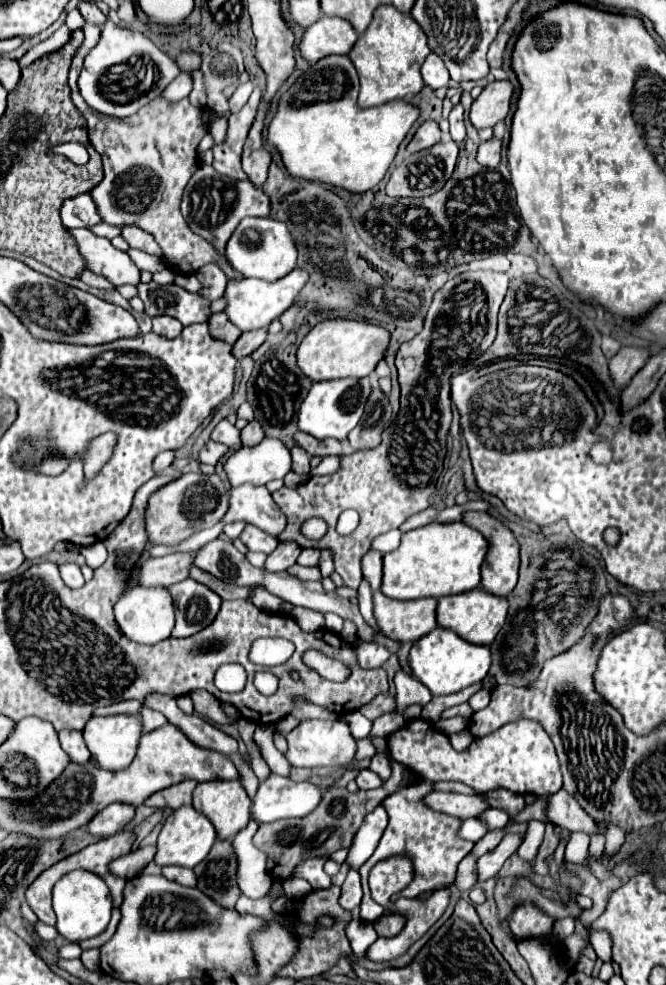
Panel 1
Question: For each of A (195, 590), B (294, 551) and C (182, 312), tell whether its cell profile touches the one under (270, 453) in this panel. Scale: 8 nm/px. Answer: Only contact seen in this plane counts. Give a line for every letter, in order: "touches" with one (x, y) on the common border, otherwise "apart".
A: apart
B: apart
C: apart

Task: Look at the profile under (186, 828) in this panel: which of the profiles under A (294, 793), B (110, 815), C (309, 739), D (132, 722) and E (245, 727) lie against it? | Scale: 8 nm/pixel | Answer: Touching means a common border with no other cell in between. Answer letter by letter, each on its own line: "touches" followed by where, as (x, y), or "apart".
A: apart
B: apart
C: apart
D: apart
E: apart

